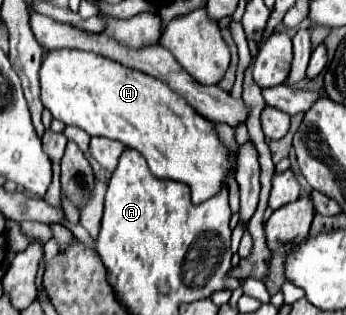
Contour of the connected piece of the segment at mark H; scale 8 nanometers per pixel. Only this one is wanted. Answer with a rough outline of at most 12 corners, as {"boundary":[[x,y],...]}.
{"boundary":[[55,50],[53,118],[137,150],[201,204],[237,168],[215,124],[145,72]]}

